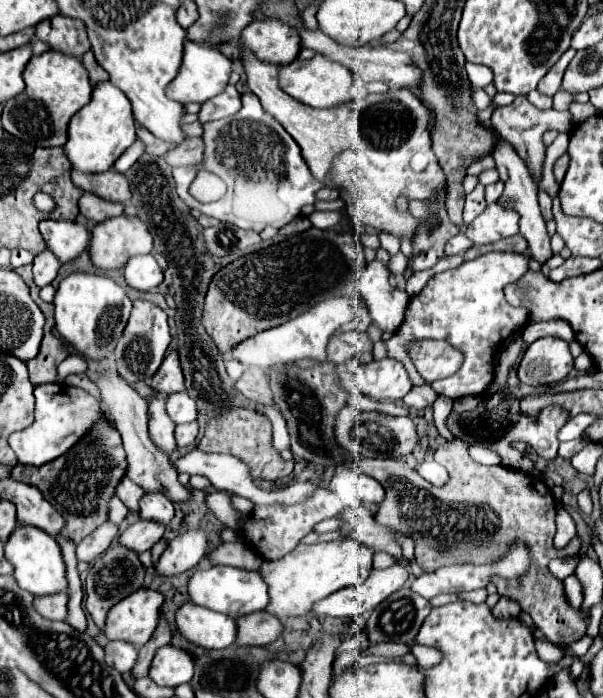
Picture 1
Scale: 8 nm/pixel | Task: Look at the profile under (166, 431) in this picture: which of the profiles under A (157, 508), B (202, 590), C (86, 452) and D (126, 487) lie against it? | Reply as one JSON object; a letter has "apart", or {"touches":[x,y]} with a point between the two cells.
{"A":"apart","B":"apart","C":"apart","D":"apart"}

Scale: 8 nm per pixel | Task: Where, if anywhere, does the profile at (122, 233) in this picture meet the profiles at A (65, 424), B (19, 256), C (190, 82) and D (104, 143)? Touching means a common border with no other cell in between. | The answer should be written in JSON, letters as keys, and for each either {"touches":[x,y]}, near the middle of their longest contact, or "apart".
{"A":"apart","B":"apart","C":"apart","D":"apart"}

